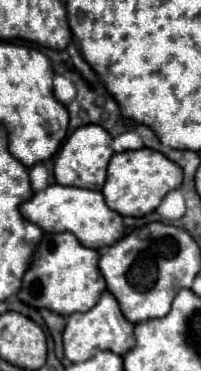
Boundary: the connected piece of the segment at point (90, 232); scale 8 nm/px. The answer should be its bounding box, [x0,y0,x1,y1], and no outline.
[21,184,125,250]

